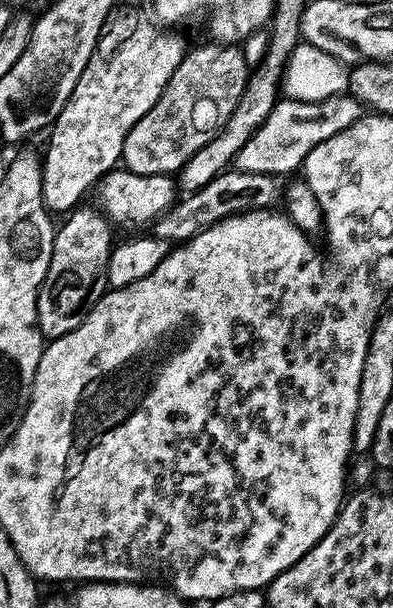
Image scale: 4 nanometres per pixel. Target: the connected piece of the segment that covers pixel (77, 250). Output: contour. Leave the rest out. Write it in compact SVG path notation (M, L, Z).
M76 207L66 214L64 225L60 224L53 239L53 259L49 259L49 271L45 271L45 279L37 295L37 323L44 338L54 339L61 335L69 335L87 317L87 312L99 302L107 284L107 260L113 248L111 241L112 222L98 208L83 209Z

